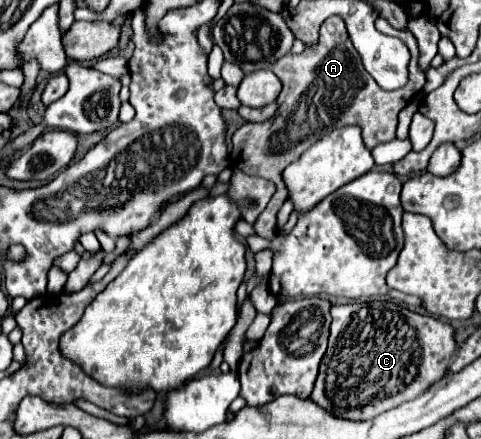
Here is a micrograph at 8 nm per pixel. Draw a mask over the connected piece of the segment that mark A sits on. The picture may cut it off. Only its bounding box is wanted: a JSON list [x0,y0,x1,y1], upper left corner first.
[230,16,426,240]

